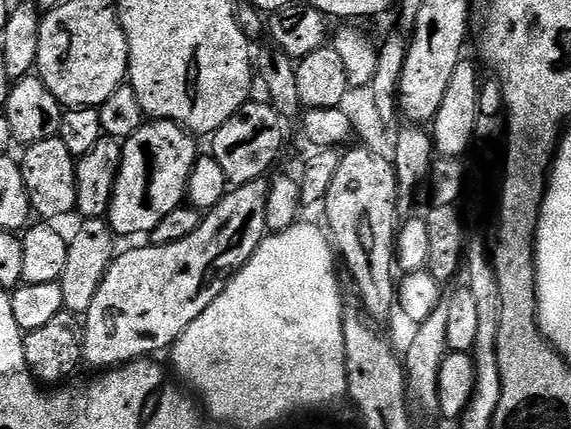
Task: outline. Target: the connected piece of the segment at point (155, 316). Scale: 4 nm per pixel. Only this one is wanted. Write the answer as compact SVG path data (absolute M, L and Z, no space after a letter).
M263 180L236 185L226 193L222 201L200 217L196 230L184 239L160 246L147 244L137 247L136 250L127 250L124 254L116 253L82 323L83 362L91 365L92 371L103 372L108 368L125 366L129 362L155 356L158 350L166 351L174 346L176 340L185 332L185 328L189 328L189 324L193 324L193 320L197 320L197 316L205 312L208 299L203 298L203 285L206 284L211 269L238 244L239 237L246 232L250 222L264 217L268 193L268 183Z

